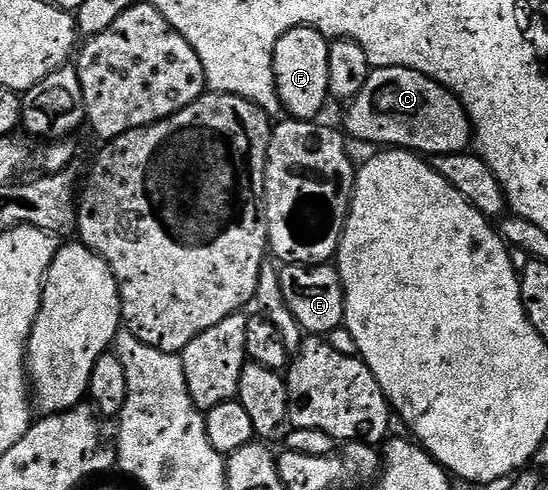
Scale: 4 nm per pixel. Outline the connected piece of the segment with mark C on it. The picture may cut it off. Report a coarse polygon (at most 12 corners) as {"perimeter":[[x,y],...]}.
{"perimeter":[[410,68],[373,69],[347,106],[360,142],[424,156],[474,138],[456,95]]}

